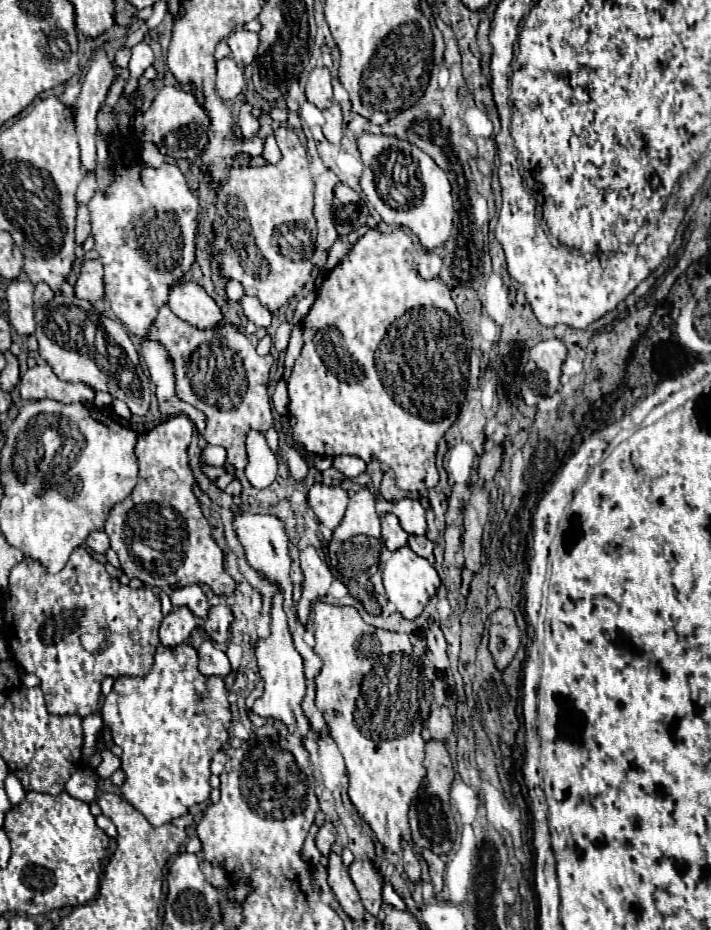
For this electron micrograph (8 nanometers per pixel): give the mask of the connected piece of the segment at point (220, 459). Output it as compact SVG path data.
M206 445L200 459L206 463L206 465L212 465L212 467L222 467L224 465L224 459L226 459L226 451L222 447L216 447L216 445Z

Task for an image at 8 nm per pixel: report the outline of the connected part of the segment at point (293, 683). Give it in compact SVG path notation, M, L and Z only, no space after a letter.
M280 589L272 597L270 635L264 637L264 639L258 639L254 649L256 649L256 657L258 657L258 669L260 669L260 675L264 679L264 695L260 699L256 699L252 711L258 713L260 717L280 719L282 723L286 723L286 727L292 733L304 737L310 729L310 725L308 725L308 721L306 721L306 717L302 715L302 709L300 709L300 701L306 693L306 679L304 679L302 657L294 649L292 635L288 631L288 621L286 621L286 613L282 609L282 591Z

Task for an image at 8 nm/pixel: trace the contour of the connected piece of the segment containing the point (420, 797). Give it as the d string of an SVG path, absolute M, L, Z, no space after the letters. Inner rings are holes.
M430 739L426 743L424 767L426 767L426 777L424 777L422 789L412 801L410 813L408 813L410 833L414 843L420 849L430 849L438 855L444 855L454 847L454 841L456 841L456 823L454 823L454 813L450 805L450 785L454 781L454 769L452 769L452 759L444 747L444 741Z

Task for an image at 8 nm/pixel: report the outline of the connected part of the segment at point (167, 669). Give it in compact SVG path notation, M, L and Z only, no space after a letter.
M158 645L156 649L156 657L154 657L154 665L150 667L150 671L144 675L144 677L118 677L114 681L114 687L112 687L112 693L106 697L104 705L102 705L102 719L104 719L104 729L110 731L112 735L112 741L114 745L118 745L122 749L122 771L126 775L126 781L124 785L120 787L124 799L128 803L132 803L152 825L164 825L168 823L170 819L174 817L182 817L188 813L188 807L196 805L196 803L202 803L208 799L212 787L208 783L210 779L210 761L214 757L214 753L222 747L222 743L226 743L228 739L228 733L226 733L226 725L230 723L232 715L230 715L230 703L228 703L228 691L224 687L224 681L222 677L206 677L198 671L198 655L196 655L196 649L192 649L190 645L178 645L178 647L164 647L164 645Z

